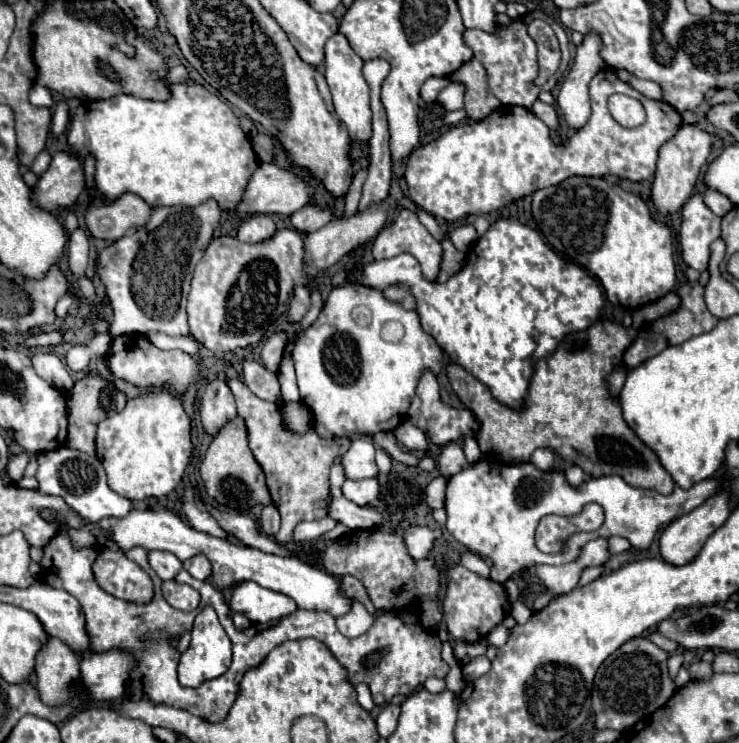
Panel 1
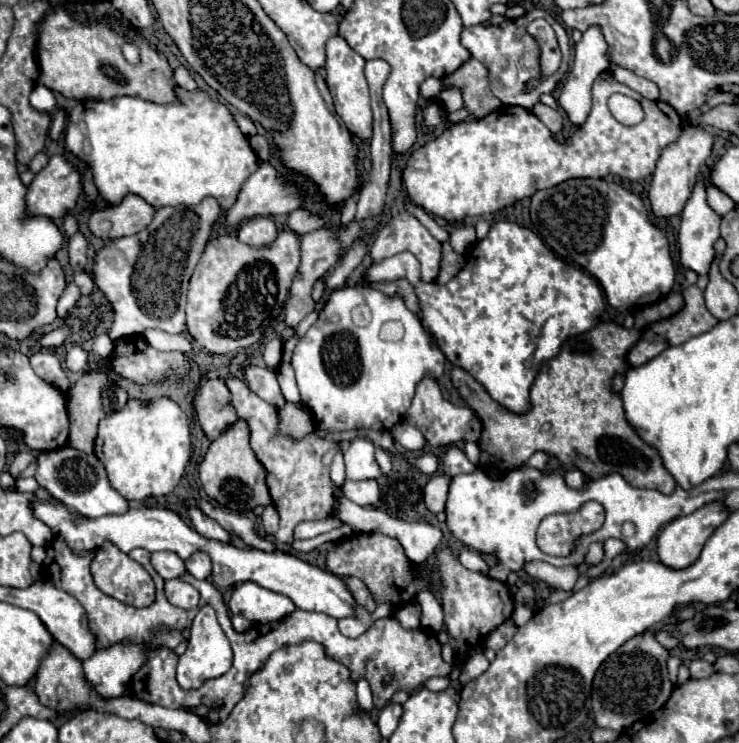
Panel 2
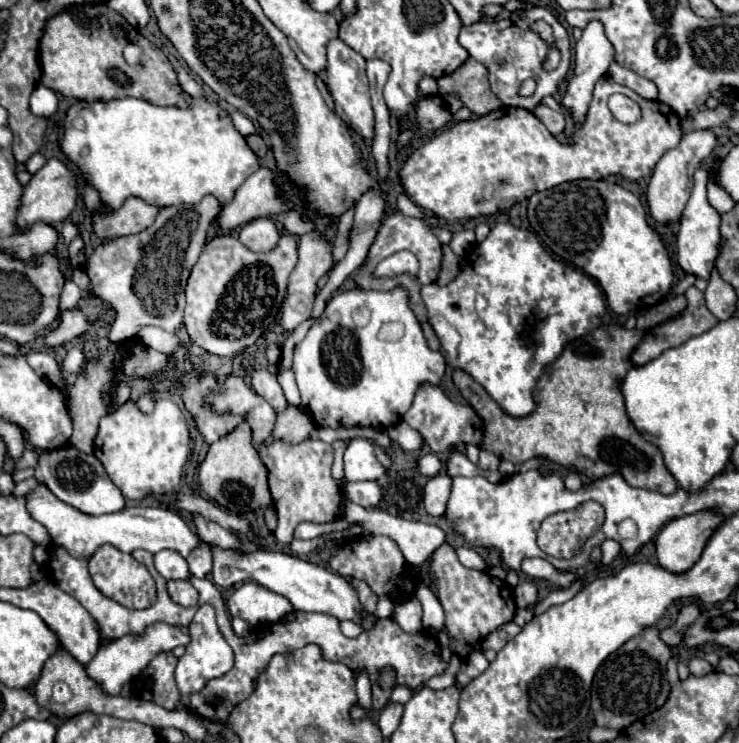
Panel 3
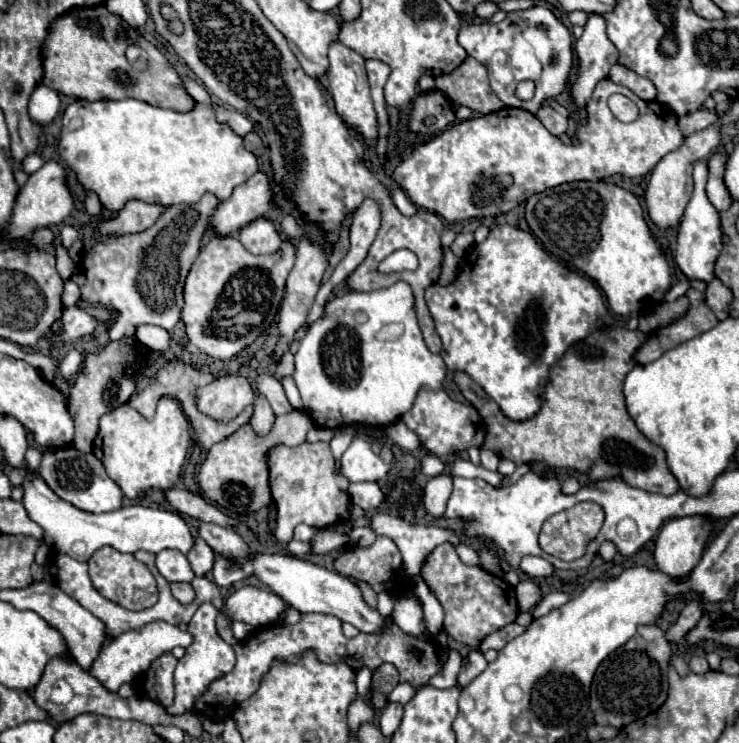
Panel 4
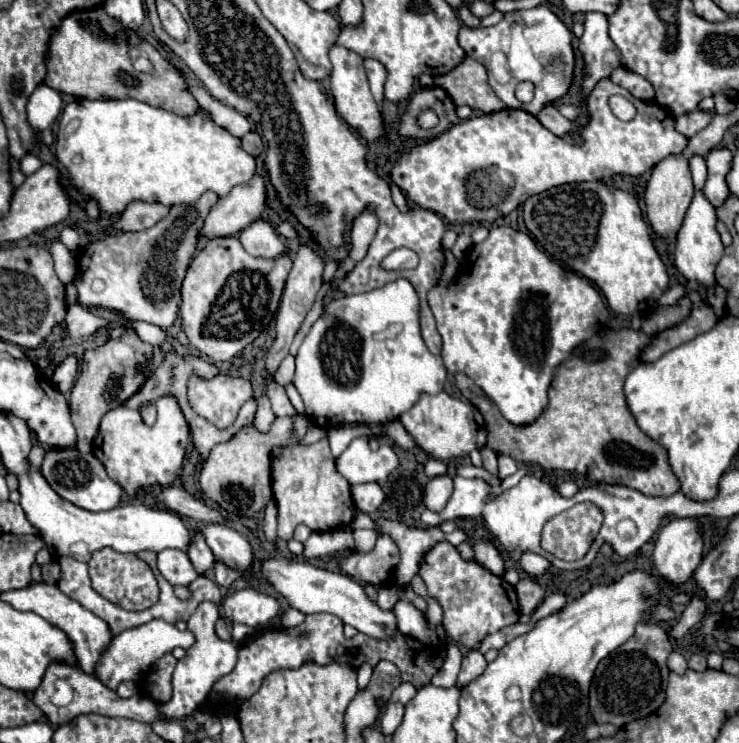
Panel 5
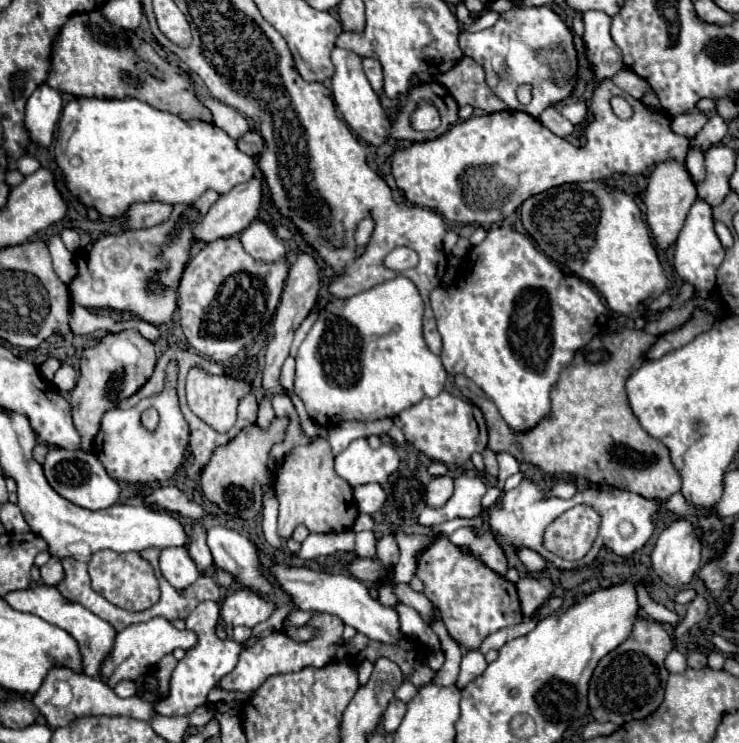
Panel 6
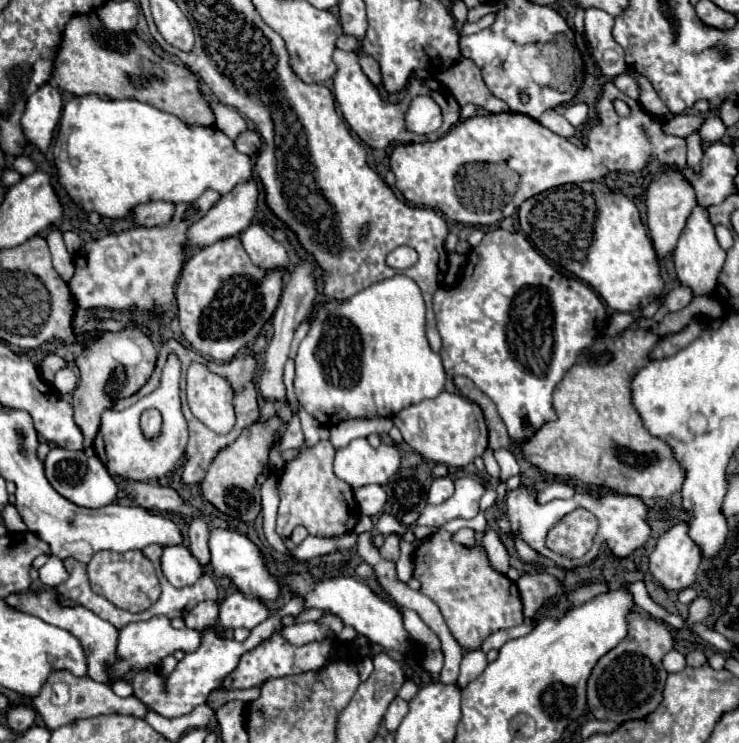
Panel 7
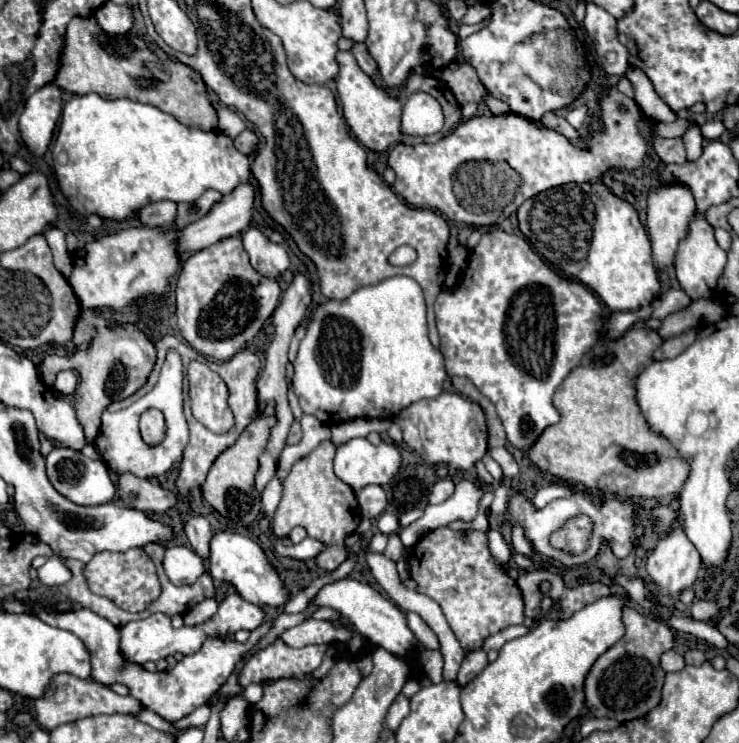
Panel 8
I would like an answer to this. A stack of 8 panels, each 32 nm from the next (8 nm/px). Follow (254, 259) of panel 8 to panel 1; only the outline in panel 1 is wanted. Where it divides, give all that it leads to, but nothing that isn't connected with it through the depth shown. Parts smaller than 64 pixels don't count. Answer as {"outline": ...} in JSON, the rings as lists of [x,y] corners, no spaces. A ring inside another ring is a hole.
{"outline":[[[258,214],[258,216],[246,218],[238,226],[238,240],[248,242],[248,244],[258,244],[260,240],[270,240],[274,232],[276,232],[274,220],[266,214]]]}

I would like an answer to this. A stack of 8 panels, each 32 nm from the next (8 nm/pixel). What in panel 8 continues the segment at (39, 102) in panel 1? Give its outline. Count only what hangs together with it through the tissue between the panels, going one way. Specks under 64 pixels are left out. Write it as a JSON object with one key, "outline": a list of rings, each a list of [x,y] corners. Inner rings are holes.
{"outline":[[[46,84],[26,100],[24,112],[18,120],[18,130],[22,142],[34,156],[42,156],[48,150],[60,114],[62,90],[56,84]]]}

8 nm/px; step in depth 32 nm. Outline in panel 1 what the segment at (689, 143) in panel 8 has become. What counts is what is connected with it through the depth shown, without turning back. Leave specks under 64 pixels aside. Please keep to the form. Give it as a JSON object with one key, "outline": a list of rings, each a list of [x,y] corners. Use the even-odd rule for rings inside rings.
{"outline":[[[696,192],[682,208],[682,262],[698,272],[708,270],[710,244],[716,238],[720,238],[720,216],[704,204],[704,194]]]}

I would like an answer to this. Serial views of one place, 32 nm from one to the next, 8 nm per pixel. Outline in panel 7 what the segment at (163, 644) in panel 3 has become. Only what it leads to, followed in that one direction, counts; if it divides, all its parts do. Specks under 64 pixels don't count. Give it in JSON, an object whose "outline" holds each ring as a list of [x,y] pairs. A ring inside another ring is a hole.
{"outline":[[[152,616],[142,622],[132,622],[120,630],[118,662],[114,666],[114,674],[122,676],[130,670],[146,670],[148,664],[158,664],[162,658],[166,658],[168,654],[174,654],[176,650],[182,650],[186,654],[194,652],[200,646],[200,640],[202,640],[200,630],[192,630],[192,628],[176,630],[176,628],[172,628],[172,624],[166,616]]]}

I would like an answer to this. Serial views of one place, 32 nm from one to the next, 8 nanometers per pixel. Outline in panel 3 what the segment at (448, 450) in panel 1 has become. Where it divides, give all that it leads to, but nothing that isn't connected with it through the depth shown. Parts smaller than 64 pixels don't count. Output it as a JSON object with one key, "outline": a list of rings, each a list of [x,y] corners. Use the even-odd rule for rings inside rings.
{"outline":[[[452,452],[448,462],[446,462],[446,468],[448,468],[448,476],[476,476],[478,474],[478,466],[472,464],[462,452]]]}

